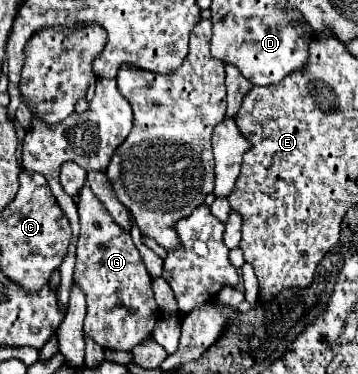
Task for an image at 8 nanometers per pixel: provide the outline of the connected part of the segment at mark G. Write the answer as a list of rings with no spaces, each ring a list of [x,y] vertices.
[[[88,179],[78,197],[82,229],[76,249],[74,281],[86,293],[88,303],[84,333],[102,349],[130,351],[138,343],[152,339],[152,331],[160,315],[160,309],[154,301],[150,275],[134,241],[130,239],[130,233],[122,231],[122,227],[116,227],[106,207],[102,207],[98,197],[90,191]]]

